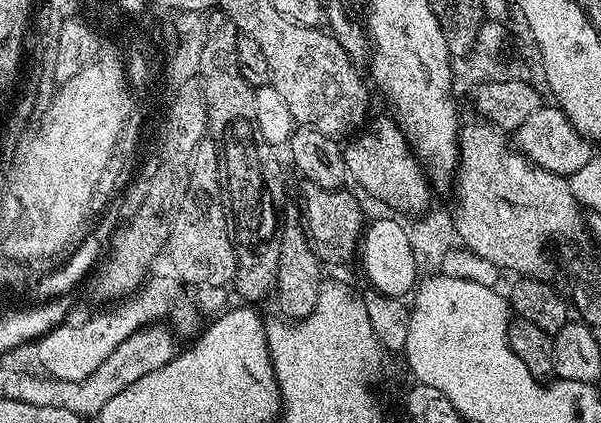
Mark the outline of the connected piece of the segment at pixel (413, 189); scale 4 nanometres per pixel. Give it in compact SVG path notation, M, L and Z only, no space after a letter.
M394 118L373 119L358 132L359 137L344 146L343 160L350 180L389 207L401 211L424 212L430 206L430 186L400 124Z

